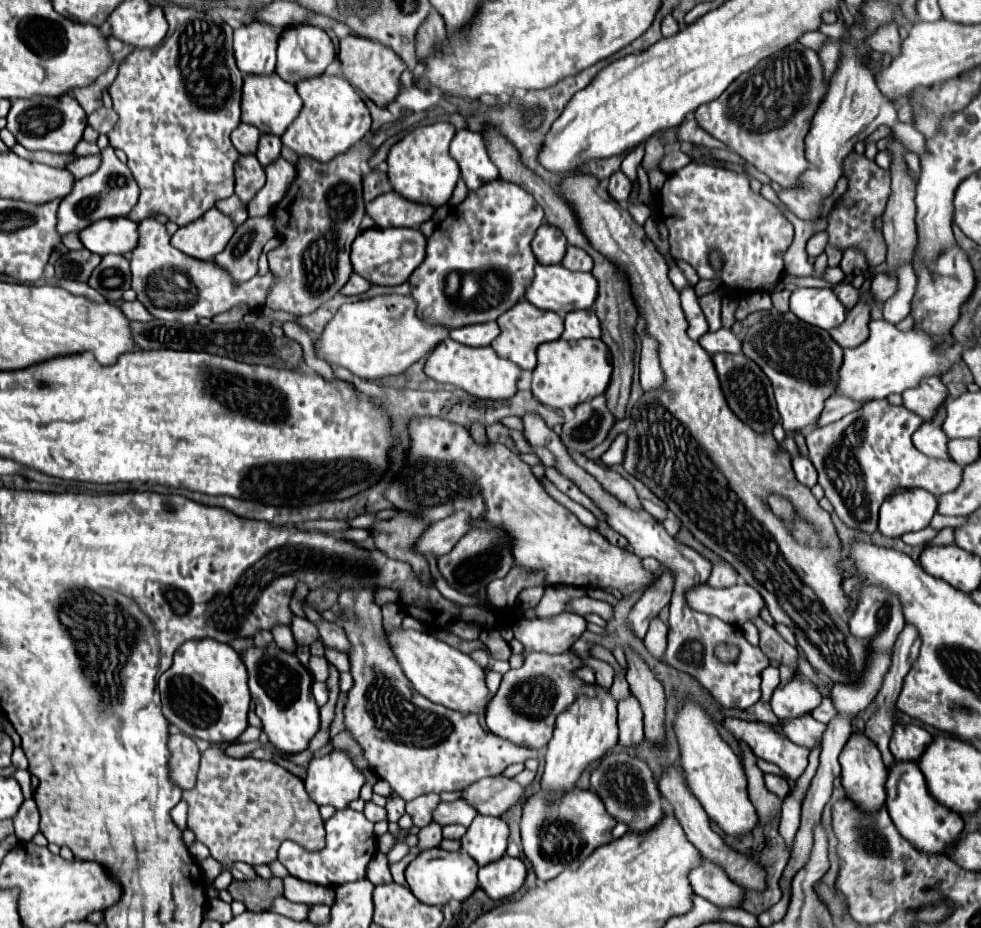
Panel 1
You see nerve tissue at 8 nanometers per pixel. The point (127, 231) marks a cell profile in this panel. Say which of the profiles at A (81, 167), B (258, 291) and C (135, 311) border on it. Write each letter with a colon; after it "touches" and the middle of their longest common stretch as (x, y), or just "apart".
A: apart
B: touches (138, 237)
C: apart

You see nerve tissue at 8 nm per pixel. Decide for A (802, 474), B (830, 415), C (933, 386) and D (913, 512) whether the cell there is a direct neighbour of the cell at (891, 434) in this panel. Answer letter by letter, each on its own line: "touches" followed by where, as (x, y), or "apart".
A: touches (814, 467)
B: touches (841, 417)
C: touches (913, 412)
D: touches (899, 491)

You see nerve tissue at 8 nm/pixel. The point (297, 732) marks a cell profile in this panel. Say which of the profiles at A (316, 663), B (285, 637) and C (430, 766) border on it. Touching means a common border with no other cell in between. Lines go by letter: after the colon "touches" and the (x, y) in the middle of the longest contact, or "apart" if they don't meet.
A: touches (309, 672)
B: touches (282, 648)
C: apart

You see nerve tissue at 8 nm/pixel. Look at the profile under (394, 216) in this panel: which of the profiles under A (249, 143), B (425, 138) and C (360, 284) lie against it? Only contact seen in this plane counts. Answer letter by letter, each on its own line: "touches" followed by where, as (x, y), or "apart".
A: apart
B: touches (412, 200)
C: apart

